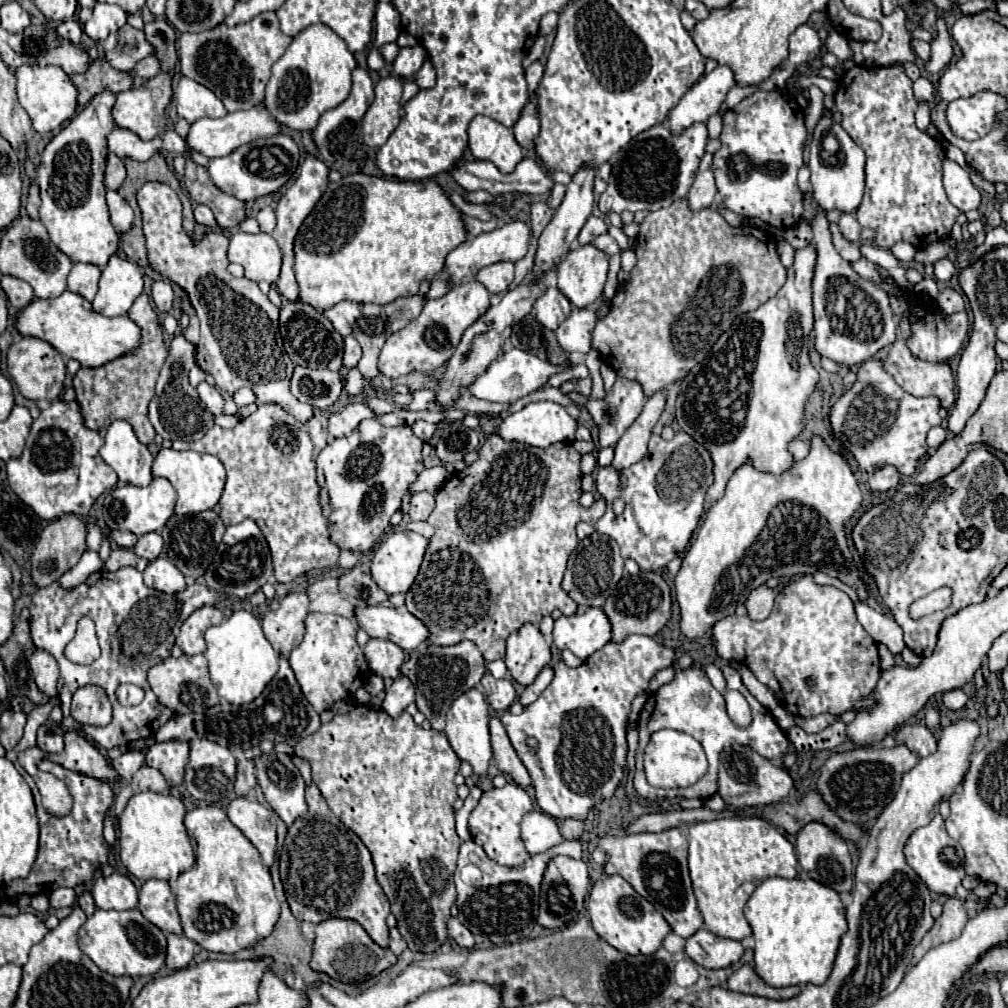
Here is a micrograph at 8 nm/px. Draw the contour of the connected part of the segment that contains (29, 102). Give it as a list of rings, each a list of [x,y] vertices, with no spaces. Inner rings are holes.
[[[24,64],[22,68],[14,70],[14,76],[16,76],[18,102],[28,112],[36,132],[52,132],[52,130],[60,128],[62,122],[70,120],[76,114],[78,90],[72,84],[70,76],[66,72],[62,72],[62,68],[54,68],[54,66],[42,68],[42,66]]]

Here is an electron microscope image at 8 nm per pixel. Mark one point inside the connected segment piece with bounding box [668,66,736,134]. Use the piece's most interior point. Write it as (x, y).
(705, 99)

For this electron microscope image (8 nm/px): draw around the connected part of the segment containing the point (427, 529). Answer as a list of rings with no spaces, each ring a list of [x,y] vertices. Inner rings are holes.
[[[408,522],[408,526],[406,526],[408,530],[412,530],[412,532],[418,532],[418,534],[422,534],[424,538],[432,538],[432,534],[434,534],[434,528],[428,524],[428,522]]]

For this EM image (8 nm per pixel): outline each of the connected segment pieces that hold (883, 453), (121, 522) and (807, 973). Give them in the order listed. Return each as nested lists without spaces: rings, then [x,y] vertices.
[[[866,360],[858,368],[858,380],[846,390],[830,410],[830,428],[842,440],[842,446],[852,452],[860,468],[868,474],[892,464],[900,474],[914,474],[918,460],[928,452],[926,434],[932,426],[942,424],[938,414],[940,400],[916,398],[904,392],[894,378],[882,368],[880,360]]]
[[[154,478],[148,486],[116,486],[108,496],[104,498],[104,522],[112,530],[128,530],[136,536],[158,532],[164,528],[168,518],[174,514],[174,488],[168,480]]]
[[[766,878],[750,896],[744,908],[744,916],[752,928],[754,936],[754,970],[756,974],[774,988],[784,986],[804,986],[804,984],[824,984],[830,976],[830,968],[834,966],[838,954],[838,940],[846,932],[846,916],[844,906],[840,902],[838,892],[828,886],[814,882],[812,878]]]

